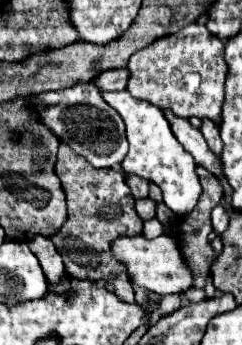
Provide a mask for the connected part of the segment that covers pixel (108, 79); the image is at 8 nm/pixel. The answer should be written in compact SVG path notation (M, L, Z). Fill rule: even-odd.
M119 68L119 70L105 70L101 72L93 84L97 86L97 90L101 92L121 92L125 90L125 84L127 84L127 68Z

